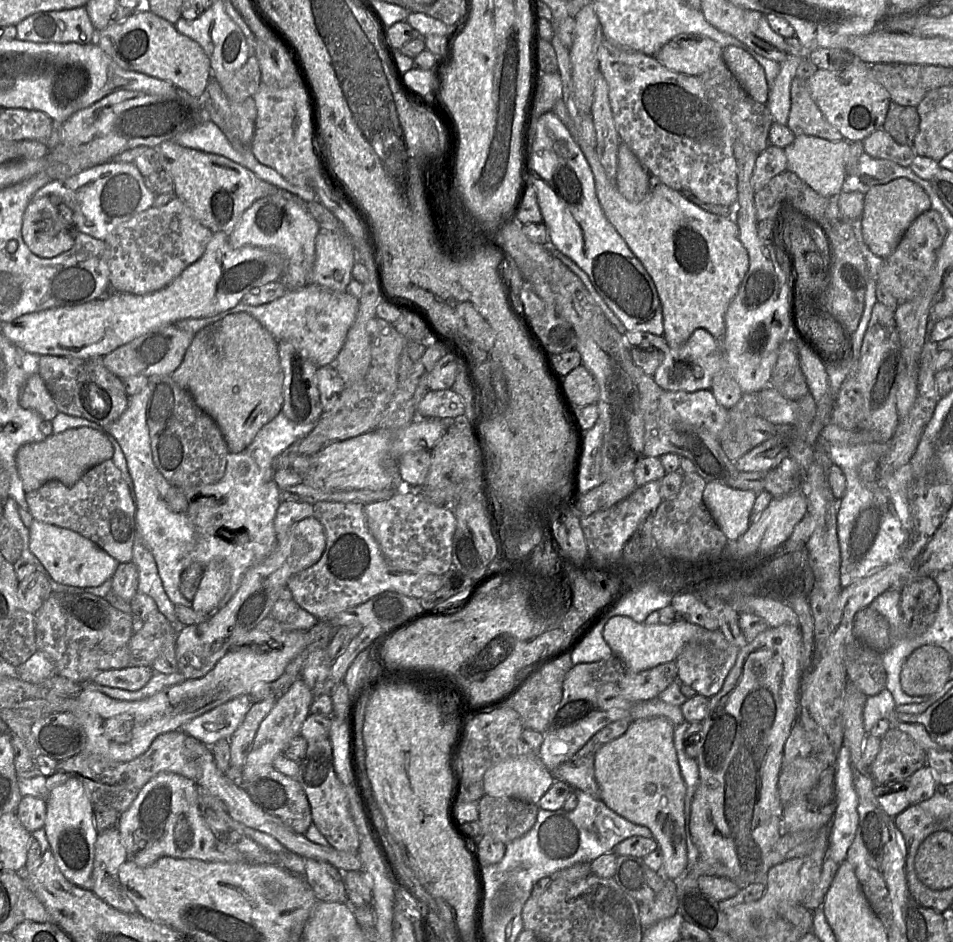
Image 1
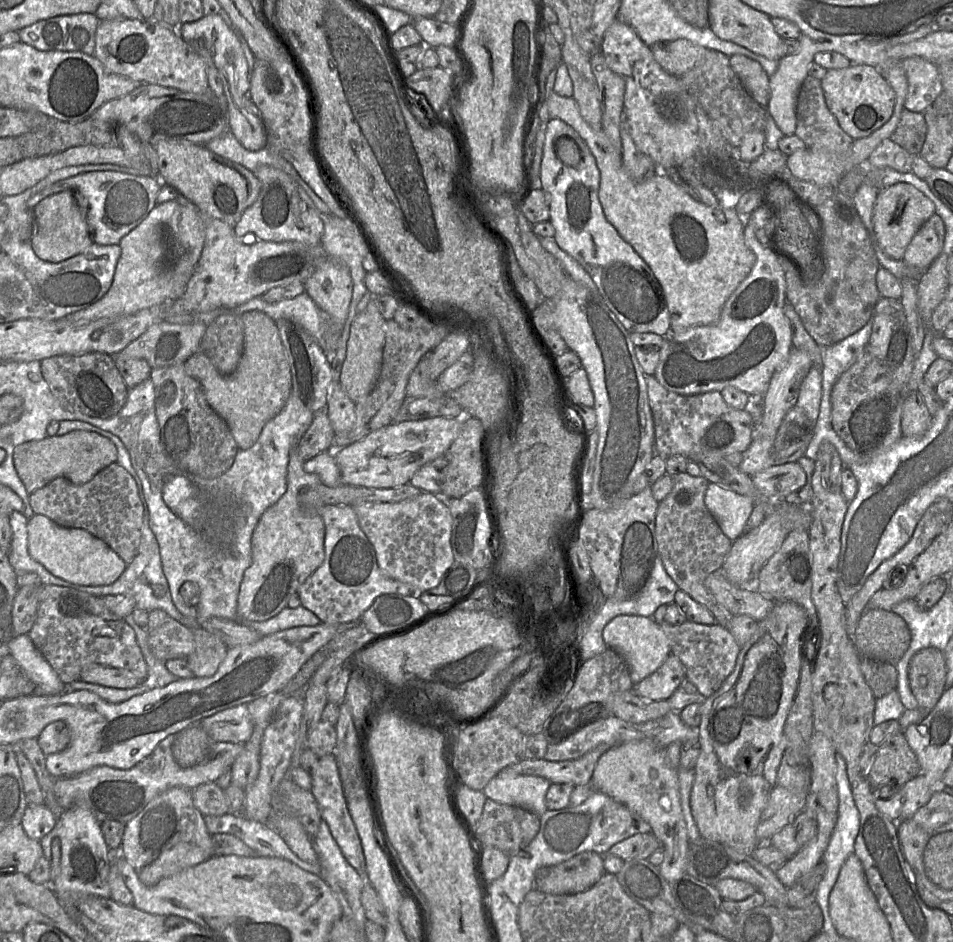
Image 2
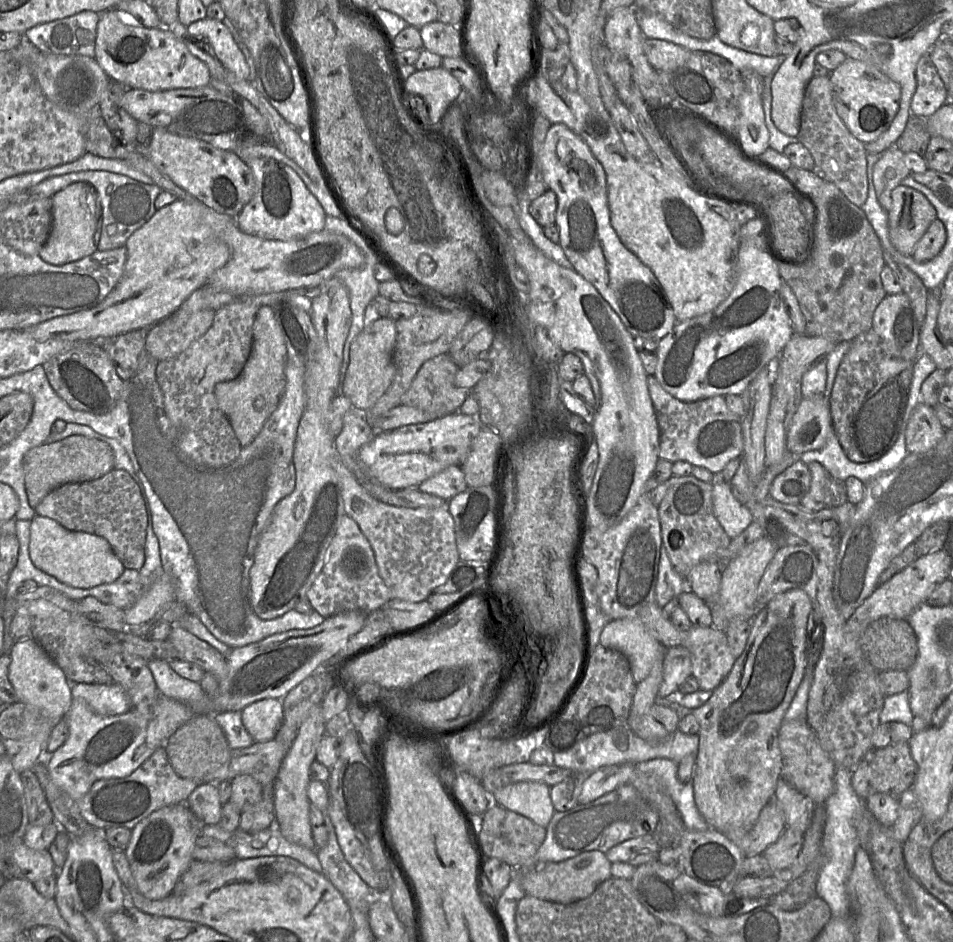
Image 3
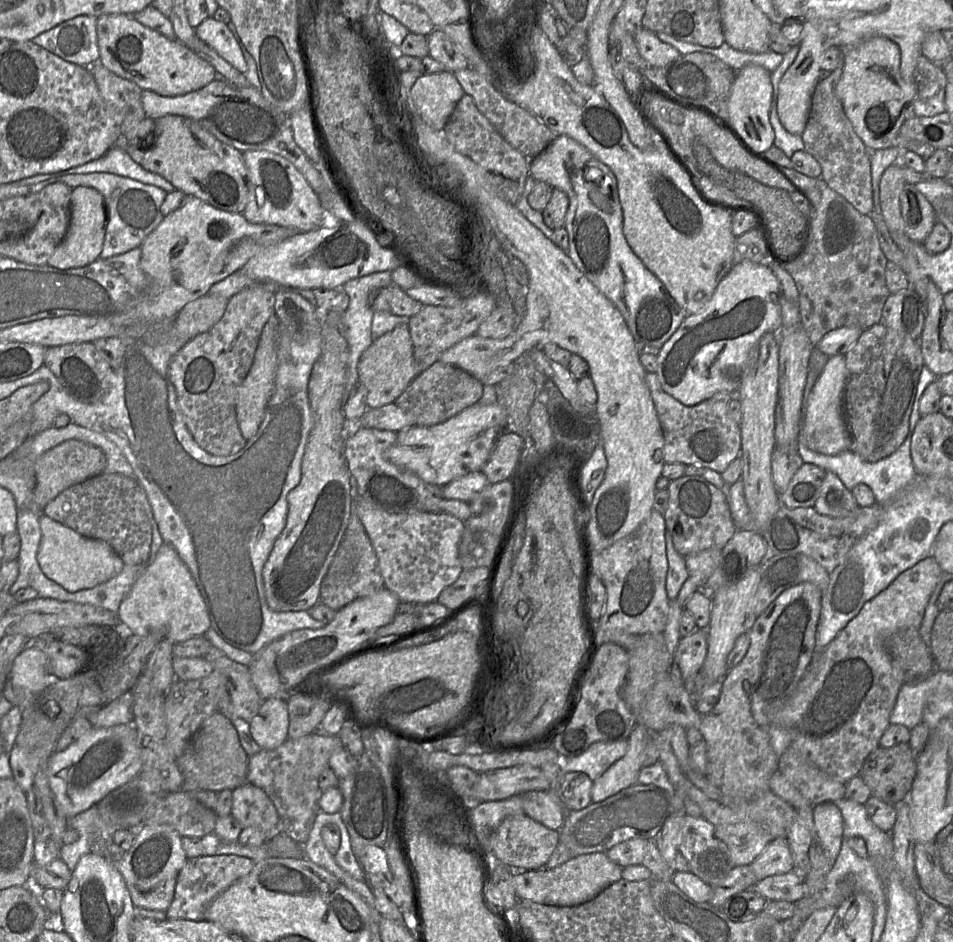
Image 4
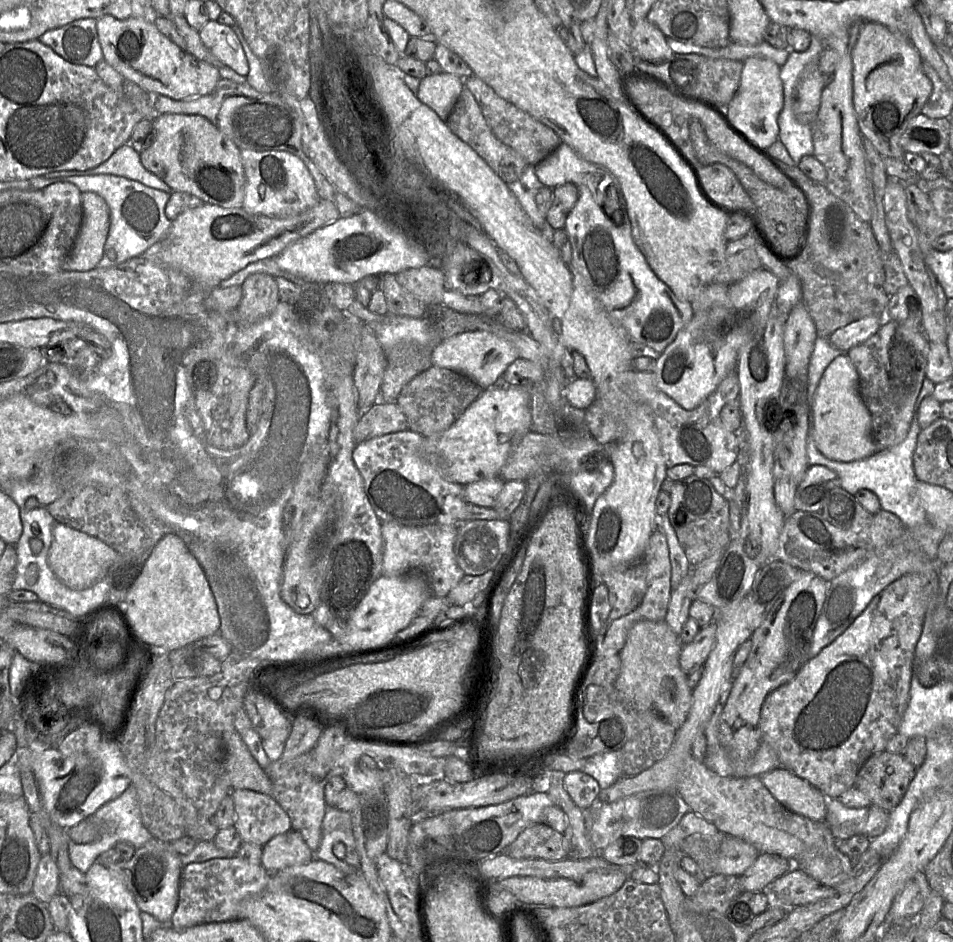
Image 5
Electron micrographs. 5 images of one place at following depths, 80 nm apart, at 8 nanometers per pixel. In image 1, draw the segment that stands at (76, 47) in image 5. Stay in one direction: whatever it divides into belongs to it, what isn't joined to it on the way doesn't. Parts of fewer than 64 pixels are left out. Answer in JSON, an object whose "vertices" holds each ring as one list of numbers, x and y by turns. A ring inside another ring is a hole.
{"vertices":[[85,7,34,13,16,25,17,39,36,43,96,41,98,31]]}

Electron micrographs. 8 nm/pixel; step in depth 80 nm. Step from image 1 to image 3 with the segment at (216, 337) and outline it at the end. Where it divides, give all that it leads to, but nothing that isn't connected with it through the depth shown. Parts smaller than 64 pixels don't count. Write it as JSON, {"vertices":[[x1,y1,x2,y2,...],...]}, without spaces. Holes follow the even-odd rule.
{"vertices":[[262,306,253,323,253,343,242,372,235,379,219,382,214,394,242,447,249,445,276,409,286,385,286,347,273,308]]}

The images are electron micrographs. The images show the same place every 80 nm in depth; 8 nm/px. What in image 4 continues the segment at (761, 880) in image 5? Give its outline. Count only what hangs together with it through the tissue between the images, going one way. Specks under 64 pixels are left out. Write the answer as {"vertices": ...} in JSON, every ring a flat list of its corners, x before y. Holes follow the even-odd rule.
{"vertices":[[786,837,772,840,751,864,755,882,795,870,792,851]]}

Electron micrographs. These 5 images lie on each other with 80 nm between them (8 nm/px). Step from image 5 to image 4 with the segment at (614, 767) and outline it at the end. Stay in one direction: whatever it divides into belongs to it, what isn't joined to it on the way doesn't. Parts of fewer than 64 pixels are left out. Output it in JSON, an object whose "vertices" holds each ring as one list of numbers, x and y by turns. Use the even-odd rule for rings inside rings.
{"vertices":[[628,740,595,742,579,756,560,755,556,763,565,773,581,772,594,781,621,759,627,753,627,749]]}

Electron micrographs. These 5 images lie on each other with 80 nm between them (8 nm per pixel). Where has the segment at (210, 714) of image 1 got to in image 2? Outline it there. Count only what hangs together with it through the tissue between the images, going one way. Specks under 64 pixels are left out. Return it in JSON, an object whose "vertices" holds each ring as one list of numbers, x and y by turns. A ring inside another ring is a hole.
{"vertices":[[242,704,202,719,198,725,214,743,245,744,253,732,248,704]]}

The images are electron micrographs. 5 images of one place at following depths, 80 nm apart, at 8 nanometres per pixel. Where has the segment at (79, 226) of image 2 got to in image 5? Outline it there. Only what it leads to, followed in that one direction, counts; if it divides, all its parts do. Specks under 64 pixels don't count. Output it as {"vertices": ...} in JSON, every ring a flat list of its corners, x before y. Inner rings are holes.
{"vertices":[[94,192,81,195,82,221,74,245,63,263,64,270,89,271,104,252,110,212,105,200]]}

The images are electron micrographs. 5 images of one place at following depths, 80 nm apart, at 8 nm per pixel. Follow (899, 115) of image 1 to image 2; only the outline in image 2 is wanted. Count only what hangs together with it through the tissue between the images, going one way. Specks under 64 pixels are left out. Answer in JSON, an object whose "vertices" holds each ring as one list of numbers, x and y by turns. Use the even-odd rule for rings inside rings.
{"vertices":[[906,108,901,112,899,123,891,139,913,155,919,155,926,136,923,113]]}

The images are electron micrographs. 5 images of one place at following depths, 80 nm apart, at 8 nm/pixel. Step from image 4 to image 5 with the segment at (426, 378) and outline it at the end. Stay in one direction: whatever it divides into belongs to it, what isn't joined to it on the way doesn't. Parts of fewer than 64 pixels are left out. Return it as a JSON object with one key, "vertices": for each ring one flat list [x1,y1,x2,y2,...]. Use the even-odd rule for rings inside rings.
{"vertices":[[433,365,413,378,395,402,406,416,410,430,434,438,447,430,484,391,468,377]]}

